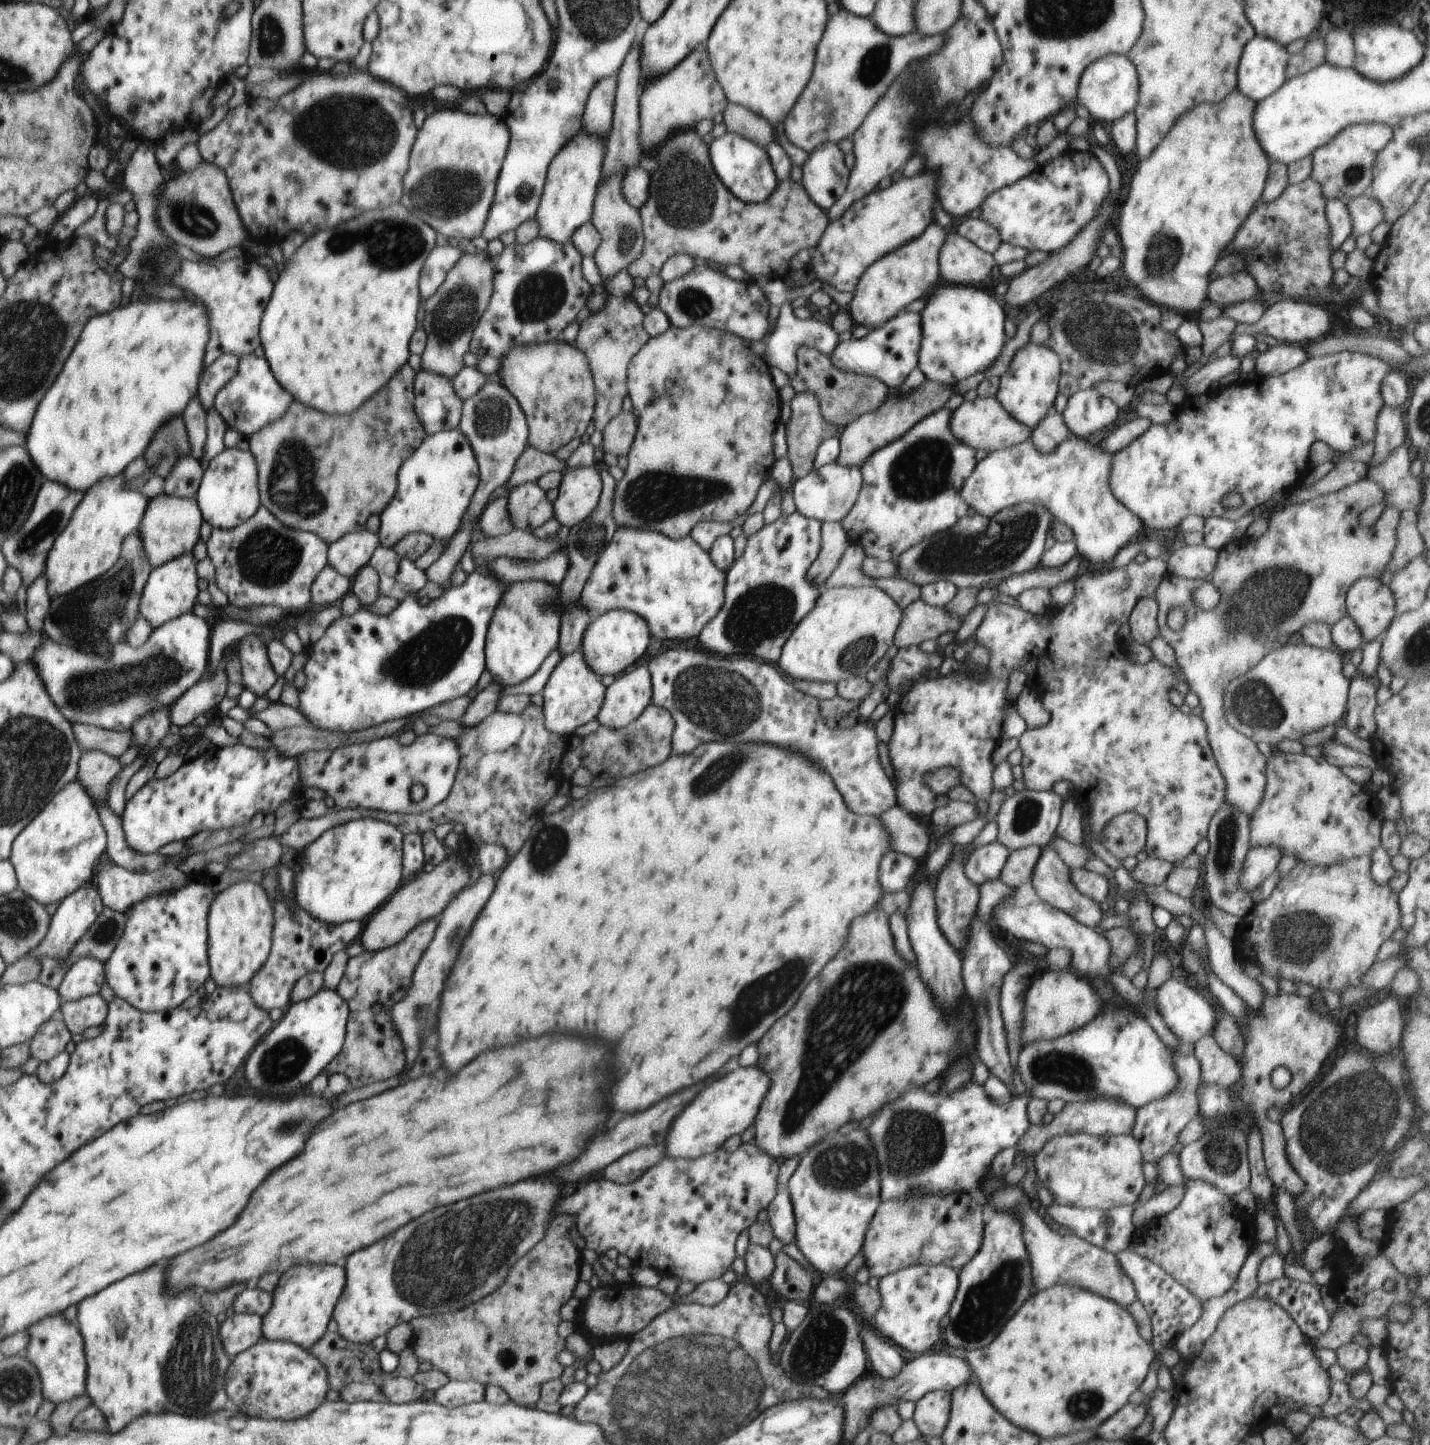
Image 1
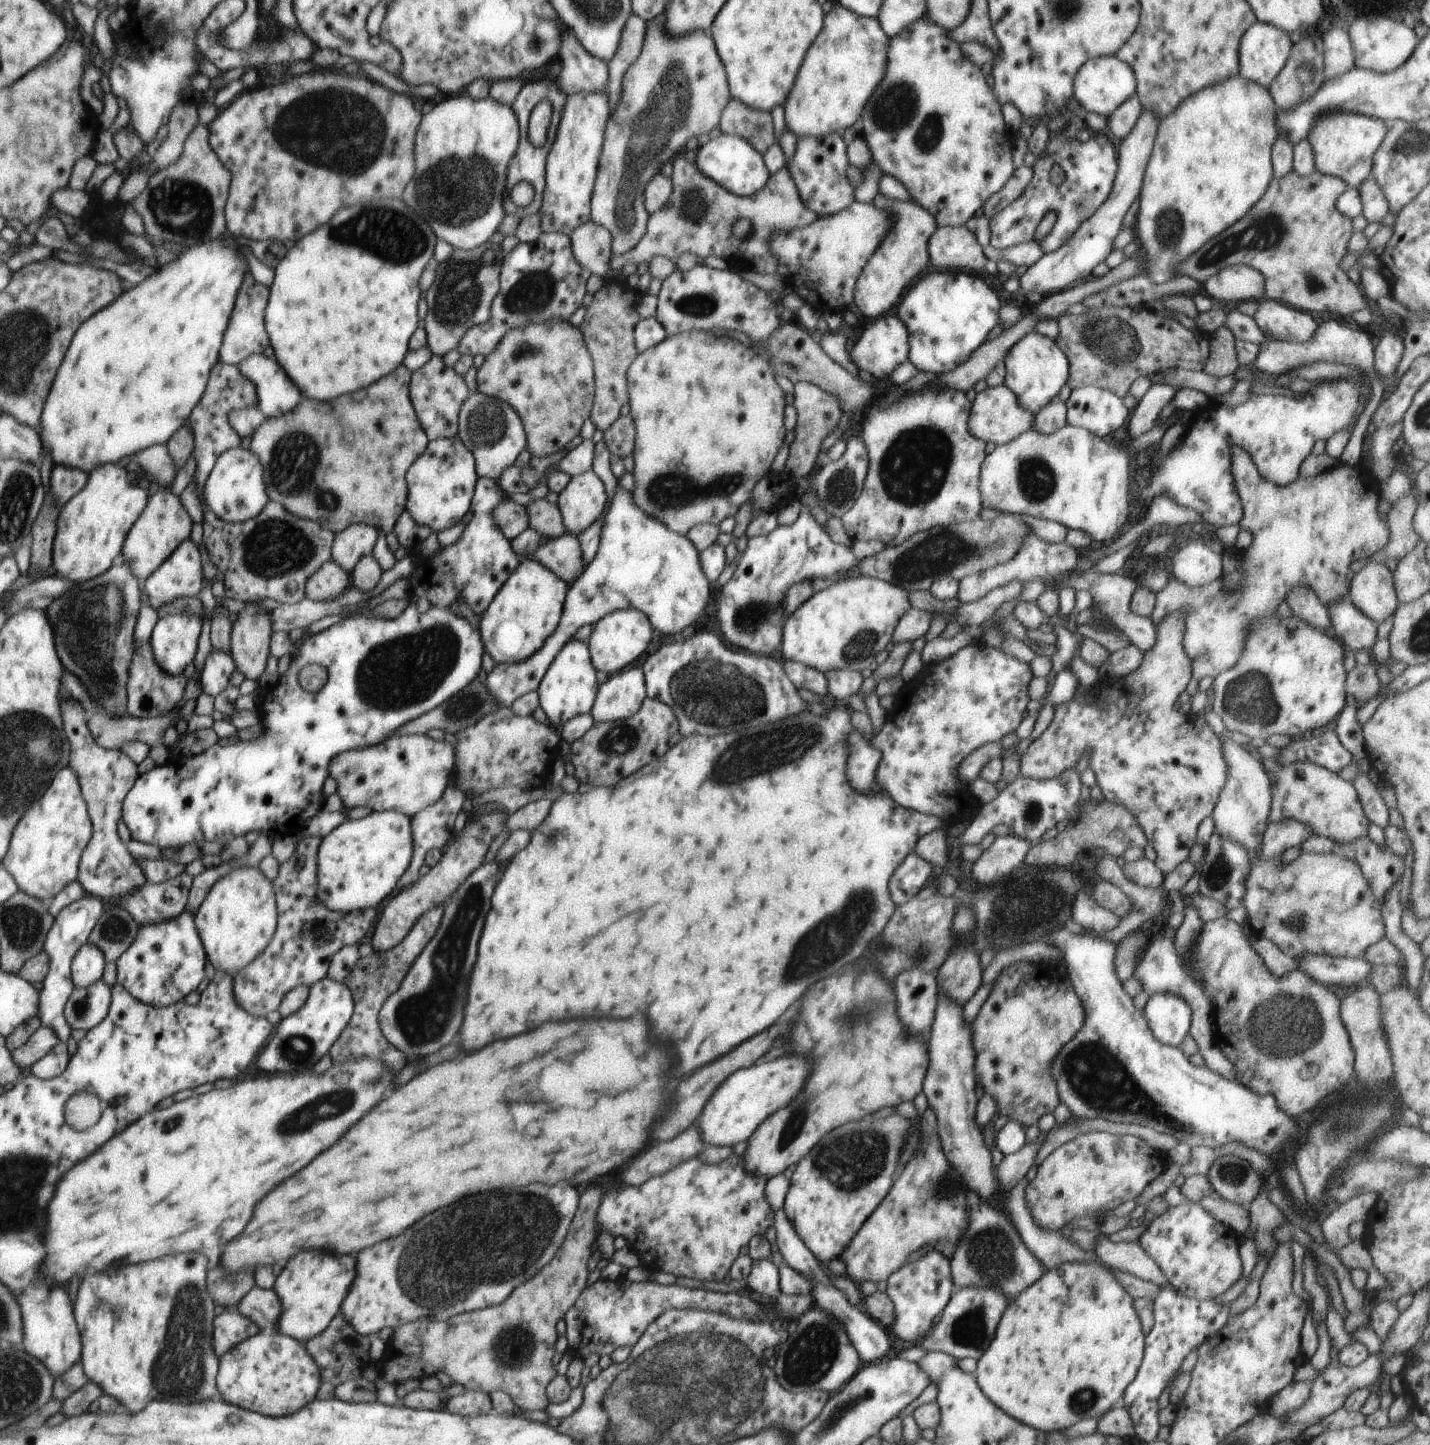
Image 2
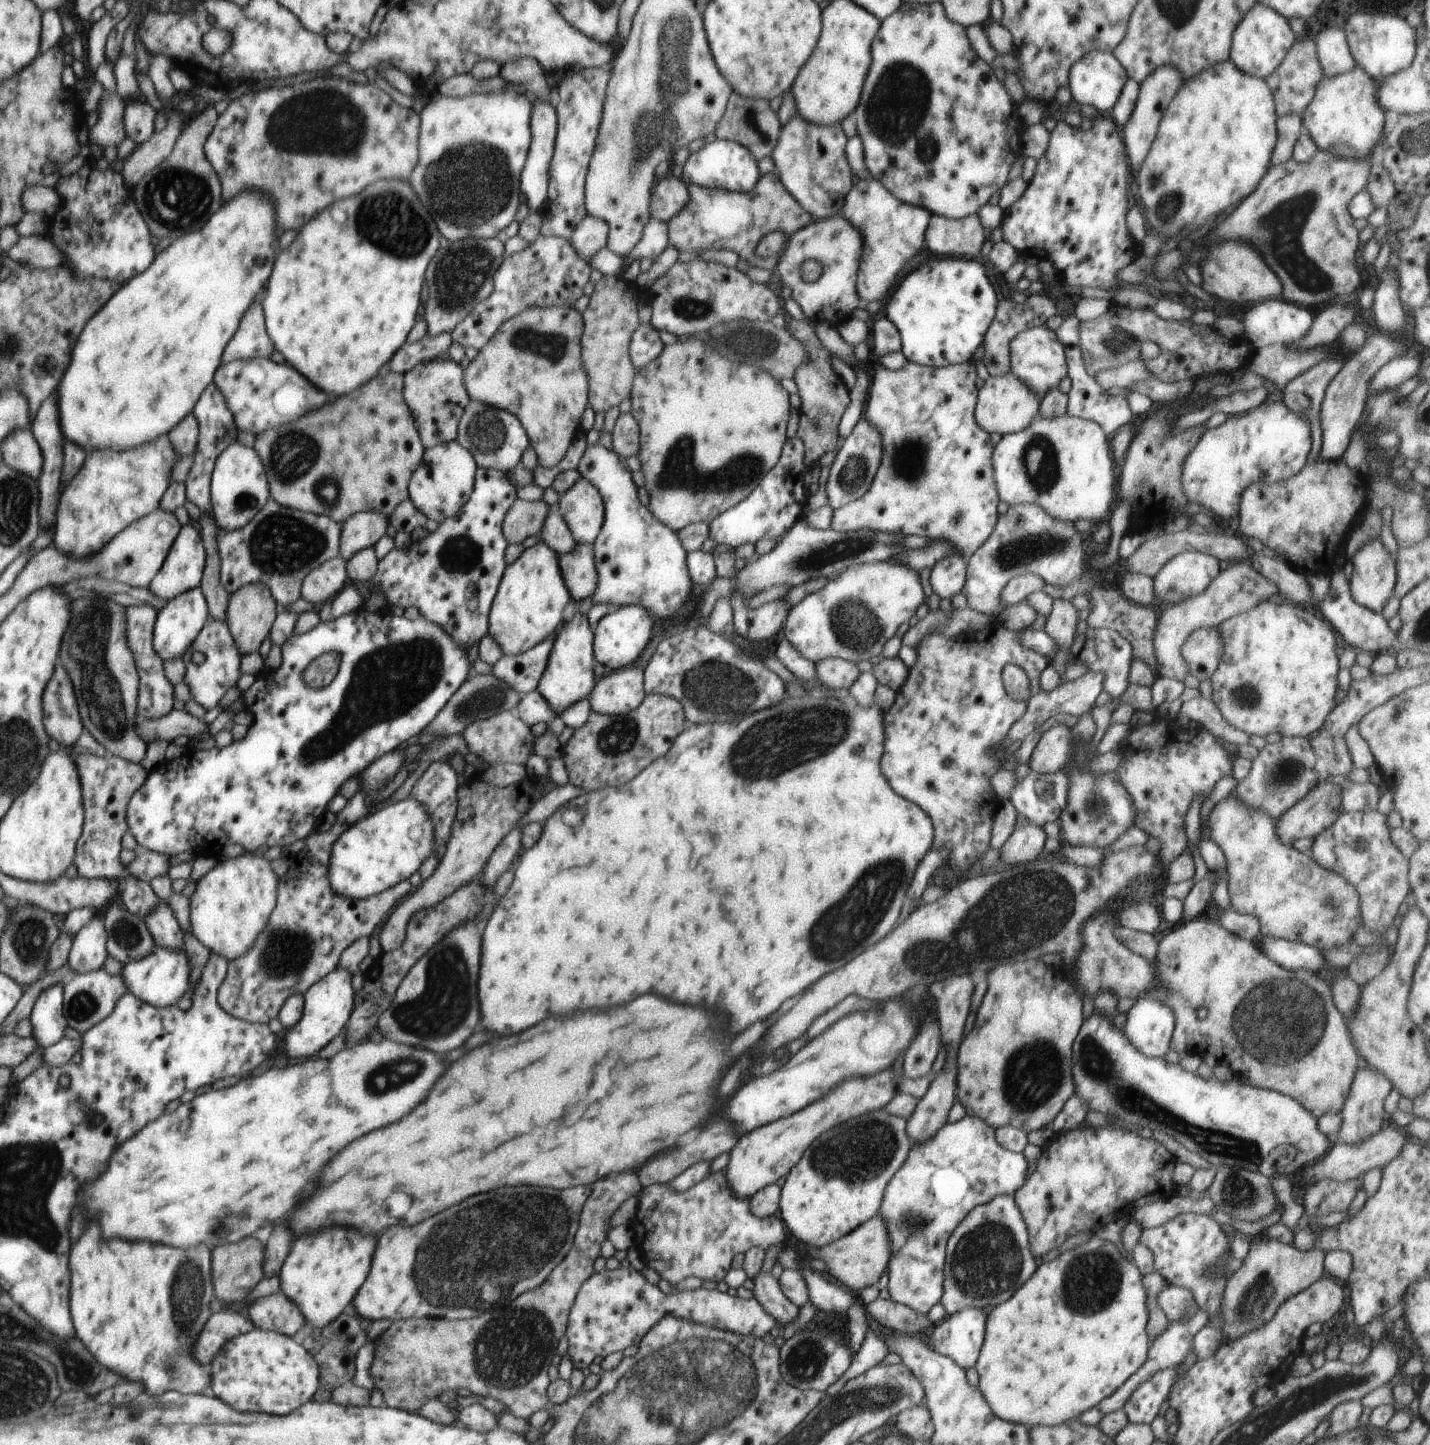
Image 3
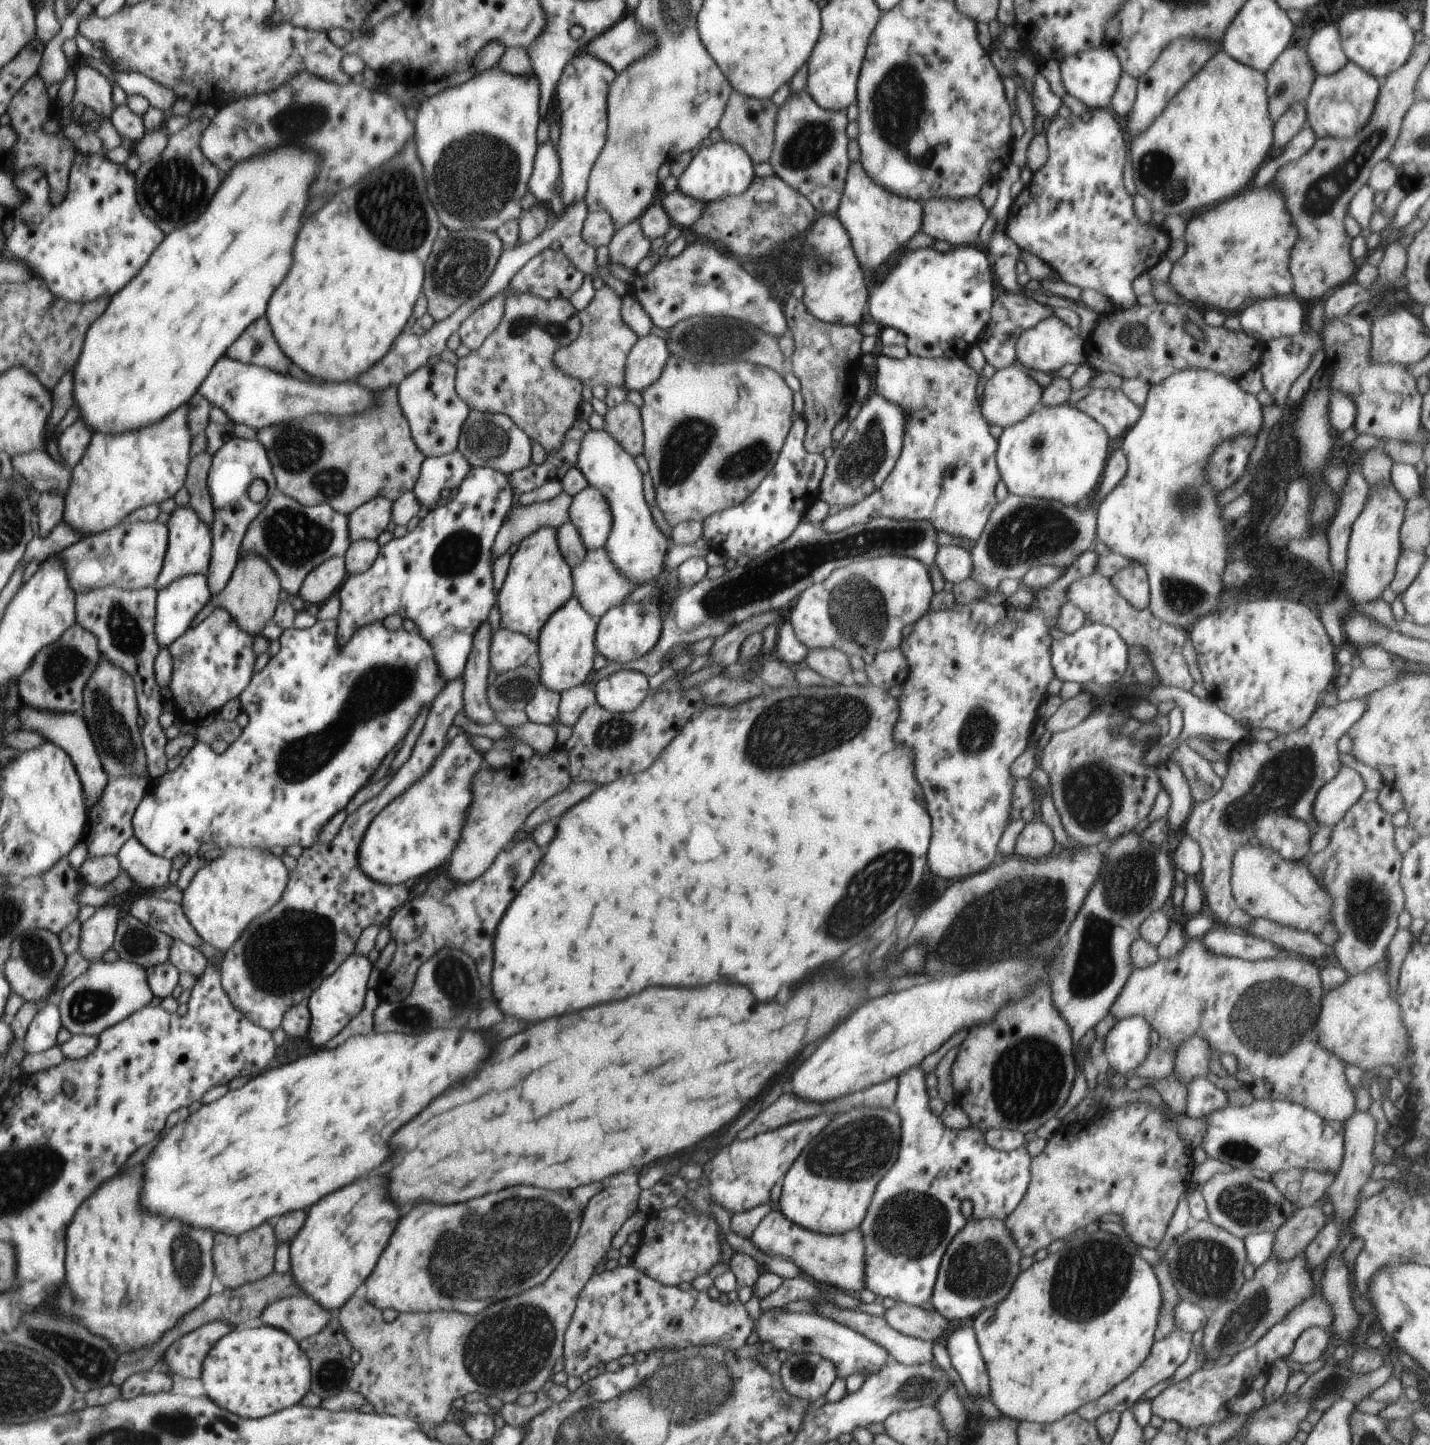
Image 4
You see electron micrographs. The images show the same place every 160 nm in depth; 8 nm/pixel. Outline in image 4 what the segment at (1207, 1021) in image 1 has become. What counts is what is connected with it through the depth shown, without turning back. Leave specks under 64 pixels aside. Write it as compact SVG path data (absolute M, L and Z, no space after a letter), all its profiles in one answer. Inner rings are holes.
M1144 1017L1119 1020L1104 1040L1104 1054L1110 1068L1124 1074L1140 1066L1150 1048L1150 1032Z

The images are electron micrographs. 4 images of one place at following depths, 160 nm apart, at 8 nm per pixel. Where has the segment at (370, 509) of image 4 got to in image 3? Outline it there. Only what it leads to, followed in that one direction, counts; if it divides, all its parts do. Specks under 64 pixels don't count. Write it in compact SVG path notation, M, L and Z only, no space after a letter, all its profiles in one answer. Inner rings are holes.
M362 511L342 523L340 555L346 562L359 550L373 547L388 528L389 518L380 511Z

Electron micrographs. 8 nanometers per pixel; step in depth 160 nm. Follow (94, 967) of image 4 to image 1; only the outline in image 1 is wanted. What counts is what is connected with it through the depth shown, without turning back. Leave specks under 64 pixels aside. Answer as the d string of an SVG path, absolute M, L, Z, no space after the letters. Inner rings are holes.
M96 993L75 1001L63 1002L62 1020L71 1034L82 1034L90 1026L101 1026L106 1020L109 1005Z

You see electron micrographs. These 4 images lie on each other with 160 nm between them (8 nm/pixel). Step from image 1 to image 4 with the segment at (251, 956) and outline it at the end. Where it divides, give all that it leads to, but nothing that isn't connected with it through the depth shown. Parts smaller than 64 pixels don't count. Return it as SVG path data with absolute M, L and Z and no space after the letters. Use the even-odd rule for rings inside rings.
M228 847L222 856L207 861L196 872L190 884L182 891L181 907L203 942L225 952L236 944L257 917L268 912L280 900L288 881L289 870L286 869L281 857L275 856L270 849Z

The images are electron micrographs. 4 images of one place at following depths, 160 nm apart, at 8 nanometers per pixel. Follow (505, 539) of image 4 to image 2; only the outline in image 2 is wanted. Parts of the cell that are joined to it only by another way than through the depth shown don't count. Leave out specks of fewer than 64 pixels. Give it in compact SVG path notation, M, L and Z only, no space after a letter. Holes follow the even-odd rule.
M504 501L497 505L493 517L496 526L509 541L529 527L527 508L514 501Z

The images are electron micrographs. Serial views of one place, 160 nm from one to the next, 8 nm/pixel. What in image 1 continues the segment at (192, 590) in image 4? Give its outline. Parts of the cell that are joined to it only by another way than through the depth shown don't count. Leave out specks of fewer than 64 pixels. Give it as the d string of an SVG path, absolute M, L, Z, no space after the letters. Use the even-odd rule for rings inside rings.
M188 613L153 629L150 638L141 647L123 642L117 644L112 654L106 655L106 658L62 645L44 632L42 642L33 659L43 683L47 685L47 691L60 712L73 726L75 723L90 723L108 730L123 731L130 729L135 720L146 713L172 705L190 690L190 686L194 686L202 678L202 674L208 668L206 662L210 648L210 626L196 613Z

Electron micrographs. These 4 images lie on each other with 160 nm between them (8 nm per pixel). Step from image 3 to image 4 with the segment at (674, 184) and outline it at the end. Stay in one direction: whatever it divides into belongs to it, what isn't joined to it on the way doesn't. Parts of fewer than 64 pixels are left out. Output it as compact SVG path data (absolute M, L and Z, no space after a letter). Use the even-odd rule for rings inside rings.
M676 190L672 194L667 194L663 205L660 206L662 206L676 225L680 224L684 228L691 228L703 215L707 203L693 199Z

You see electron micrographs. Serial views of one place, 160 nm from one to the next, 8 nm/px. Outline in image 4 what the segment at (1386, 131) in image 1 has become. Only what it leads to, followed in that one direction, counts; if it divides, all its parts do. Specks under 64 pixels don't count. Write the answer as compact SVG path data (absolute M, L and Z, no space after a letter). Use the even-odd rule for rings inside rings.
M1348 61L1333 75L1318 75L1311 91L1304 101L1307 110L1307 123L1315 132L1316 138L1348 138L1354 136L1371 118L1380 85L1376 77Z

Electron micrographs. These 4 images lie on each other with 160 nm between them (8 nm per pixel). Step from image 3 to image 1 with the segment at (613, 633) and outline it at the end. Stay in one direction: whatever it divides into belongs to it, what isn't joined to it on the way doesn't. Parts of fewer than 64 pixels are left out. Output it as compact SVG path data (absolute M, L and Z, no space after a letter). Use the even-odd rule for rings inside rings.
M610 609L591 619L588 628L584 631L580 648L588 666L599 677L608 674L618 676L644 656L650 636L649 626L641 616L629 610Z

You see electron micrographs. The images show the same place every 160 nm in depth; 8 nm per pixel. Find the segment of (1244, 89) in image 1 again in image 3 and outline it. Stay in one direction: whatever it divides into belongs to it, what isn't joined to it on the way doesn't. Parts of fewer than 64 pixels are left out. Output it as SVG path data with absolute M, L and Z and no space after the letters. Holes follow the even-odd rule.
M1256 2L1253 6L1236 25L1229 58L1242 72L1264 79L1276 70L1297 39L1285 16L1264 3Z

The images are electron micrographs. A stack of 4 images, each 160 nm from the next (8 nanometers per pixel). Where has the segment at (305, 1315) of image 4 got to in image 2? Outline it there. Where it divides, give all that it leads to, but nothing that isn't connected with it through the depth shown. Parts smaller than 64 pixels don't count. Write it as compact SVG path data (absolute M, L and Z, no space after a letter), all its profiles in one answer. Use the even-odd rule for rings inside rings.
M255 1286L239 1302L238 1312L251 1318L260 1330L276 1330L282 1314L282 1303L274 1289Z

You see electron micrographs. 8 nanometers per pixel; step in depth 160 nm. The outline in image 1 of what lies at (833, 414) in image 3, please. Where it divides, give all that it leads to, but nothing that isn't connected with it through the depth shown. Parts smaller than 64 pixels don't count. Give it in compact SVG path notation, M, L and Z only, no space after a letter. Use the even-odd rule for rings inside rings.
M796 393L791 400L791 419L786 424L787 456L793 470L793 478L804 478L813 470L817 448L828 437L839 436L841 429L829 423L821 413L821 406L816 395L812 393Z

